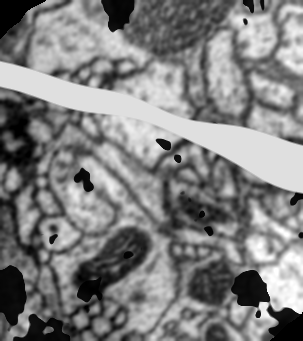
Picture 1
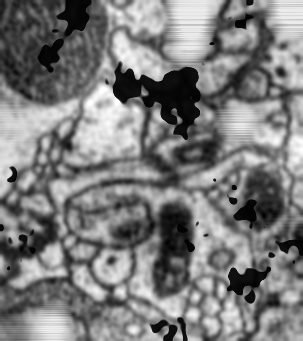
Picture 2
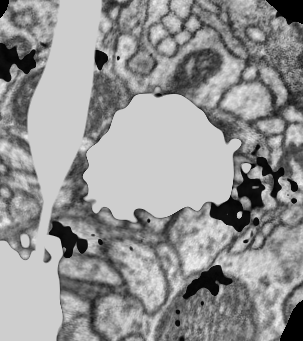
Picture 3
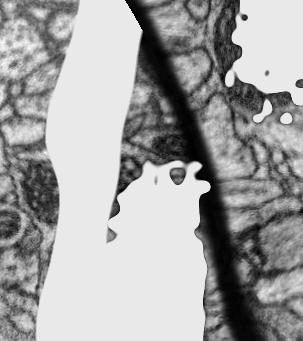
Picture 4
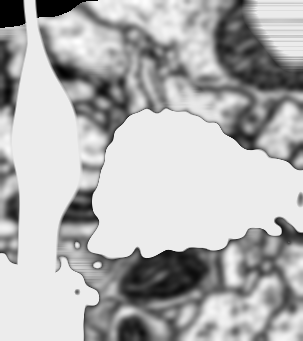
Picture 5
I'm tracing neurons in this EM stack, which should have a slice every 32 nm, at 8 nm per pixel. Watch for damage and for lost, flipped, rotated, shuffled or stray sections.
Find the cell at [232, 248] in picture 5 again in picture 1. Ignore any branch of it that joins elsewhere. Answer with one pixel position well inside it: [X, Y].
[256, 246]

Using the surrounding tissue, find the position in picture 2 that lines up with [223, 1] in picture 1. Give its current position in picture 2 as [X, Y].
[94, 11]

